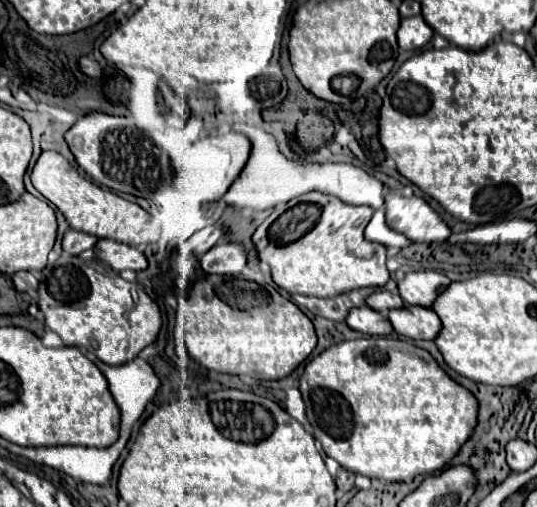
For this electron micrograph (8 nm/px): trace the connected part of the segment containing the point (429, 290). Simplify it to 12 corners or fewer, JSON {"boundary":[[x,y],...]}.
{"boundary":[[407,273],[397,283],[405,303],[431,307],[451,281],[441,273]]}

